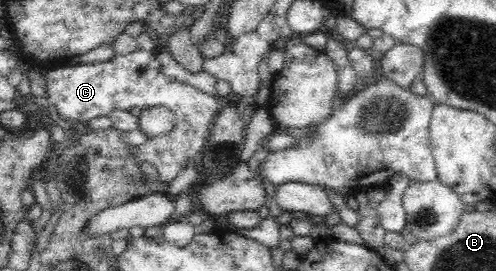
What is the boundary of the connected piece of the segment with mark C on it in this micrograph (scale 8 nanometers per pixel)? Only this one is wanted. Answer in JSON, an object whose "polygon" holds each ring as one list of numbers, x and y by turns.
{"polygon":[[138,45,135,51,126,55,117,55,106,61,77,64,66,68,49,69,45,75,47,97,56,112,56,117,64,123,75,120,87,122,88,125,111,125,107,117,108,111,121,109,129,111,132,107,149,108,163,106,170,109,178,119,177,128,159,137,149,139,139,129,123,131,127,133,127,141,135,141,137,157,147,161,159,170,161,180,172,180,186,166,187,161,197,160,206,142,211,123,218,113,215,95,201,91,182,81,170,79,160,71,156,58,157,49,144,50]]}

